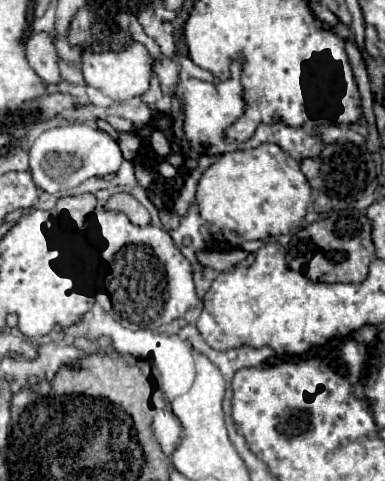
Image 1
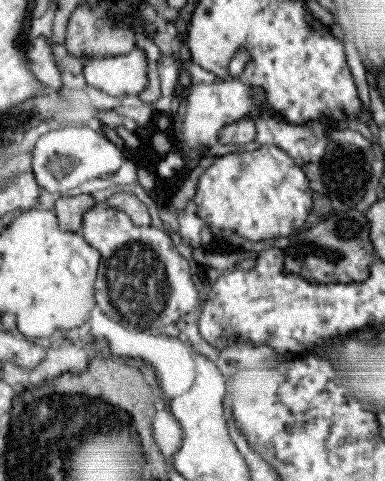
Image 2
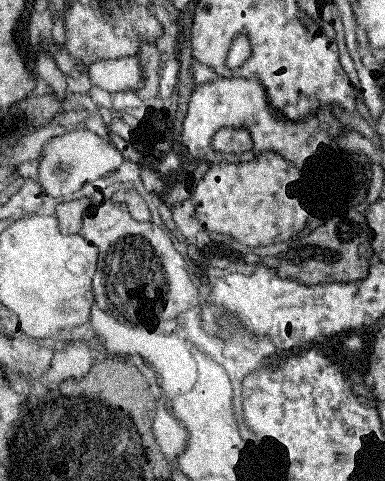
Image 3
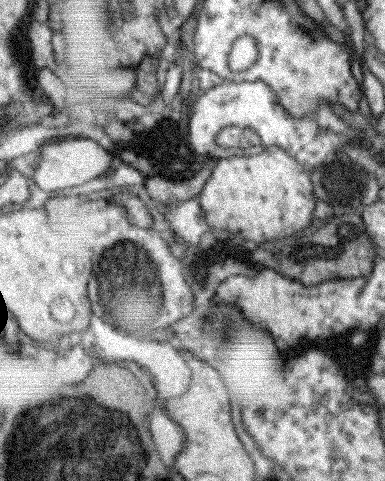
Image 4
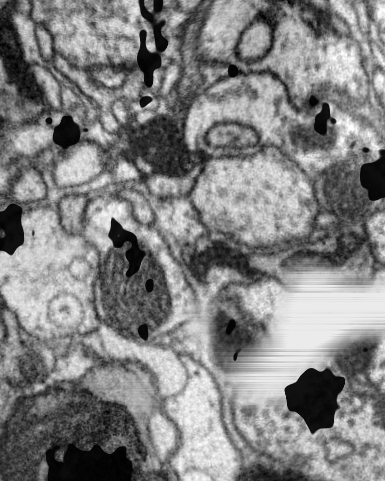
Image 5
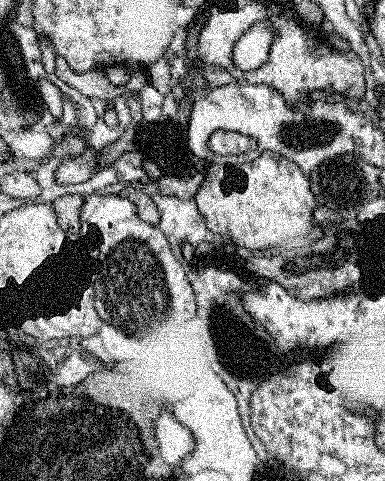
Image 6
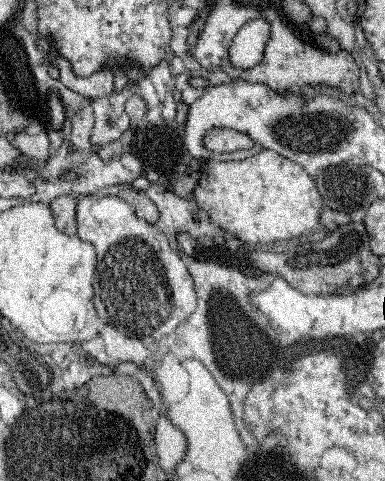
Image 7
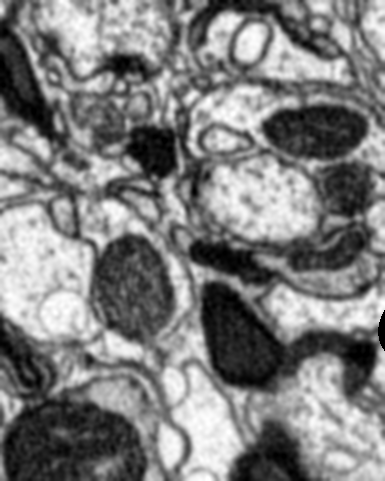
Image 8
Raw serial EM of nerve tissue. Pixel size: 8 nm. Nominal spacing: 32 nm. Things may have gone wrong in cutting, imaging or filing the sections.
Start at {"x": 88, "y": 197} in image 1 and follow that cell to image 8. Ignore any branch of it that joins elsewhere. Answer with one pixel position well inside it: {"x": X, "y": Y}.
{"x": 63, "y": 209}

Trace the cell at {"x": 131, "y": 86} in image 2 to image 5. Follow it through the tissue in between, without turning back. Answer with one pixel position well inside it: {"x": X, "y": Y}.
{"x": 110, "y": 76}

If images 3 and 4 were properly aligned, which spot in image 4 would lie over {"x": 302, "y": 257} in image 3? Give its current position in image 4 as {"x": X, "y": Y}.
{"x": 305, "y": 254}

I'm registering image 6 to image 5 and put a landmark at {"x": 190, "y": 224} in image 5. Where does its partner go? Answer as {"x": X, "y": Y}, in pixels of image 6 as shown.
{"x": 193, "y": 227}

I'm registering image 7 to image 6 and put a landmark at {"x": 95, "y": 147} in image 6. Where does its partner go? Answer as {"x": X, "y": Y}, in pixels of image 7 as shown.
{"x": 93, "y": 149}

